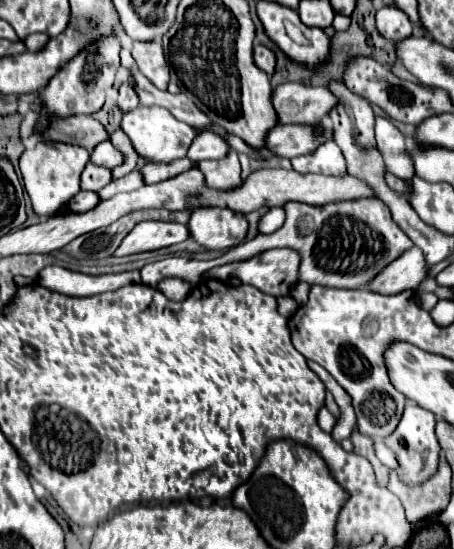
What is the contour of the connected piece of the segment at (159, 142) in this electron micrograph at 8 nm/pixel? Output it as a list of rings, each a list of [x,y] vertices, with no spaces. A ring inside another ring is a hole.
[[[138,106],[124,114],[122,130],[132,140],[136,152],[140,156],[150,158],[152,162],[170,162],[174,158],[184,158],[190,144],[198,136],[198,130],[188,126],[186,122],[176,120],[166,108],[152,108],[152,106]]]

